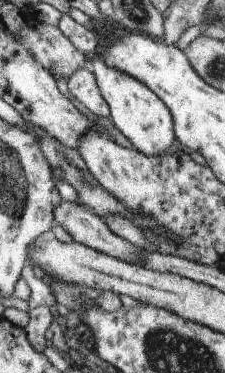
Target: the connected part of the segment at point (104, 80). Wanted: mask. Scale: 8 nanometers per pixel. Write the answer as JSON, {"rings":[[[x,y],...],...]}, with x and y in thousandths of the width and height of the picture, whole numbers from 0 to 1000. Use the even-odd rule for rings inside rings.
{"rings":[[[436,145],[404,155],[404,193],[427,214],[431,236],[484,290],[484,319],[502,338],[573,375],[609,408],[644,418],[707,418],[742,397],[760,397],[778,362],[764,311],[742,287],[644,225],[609,209],[529,193],[493,177],[467,177]]]}

